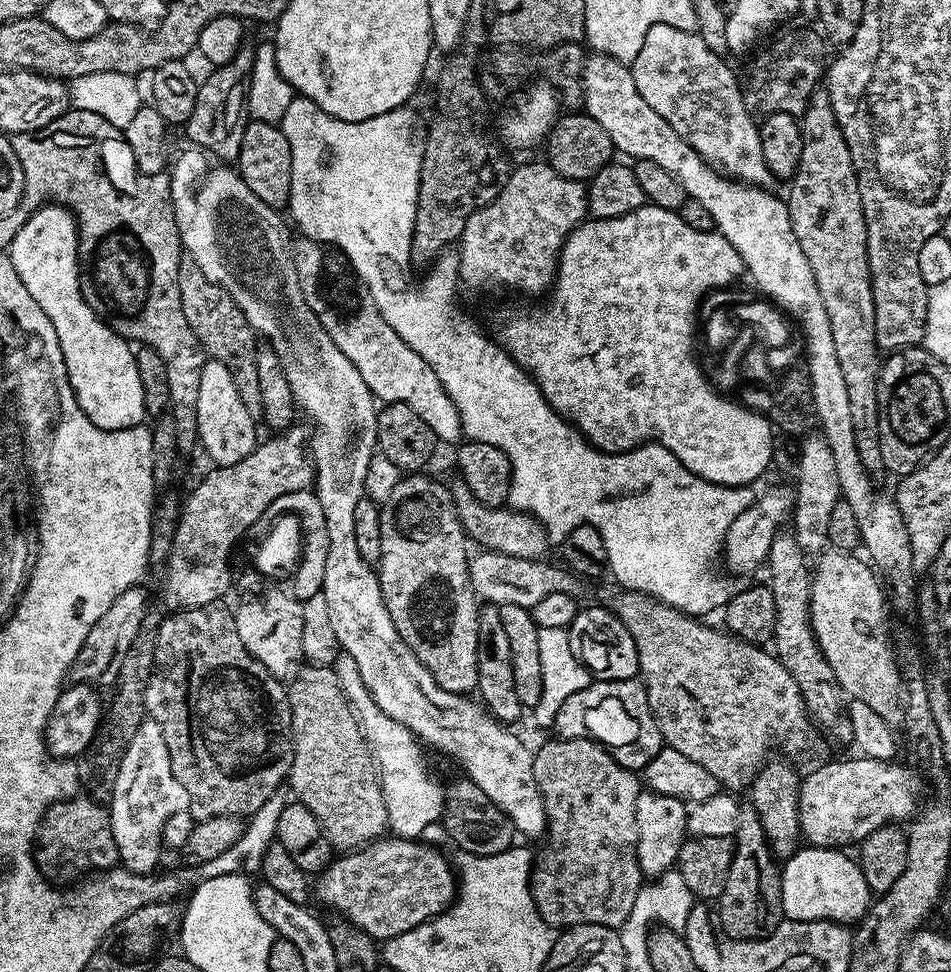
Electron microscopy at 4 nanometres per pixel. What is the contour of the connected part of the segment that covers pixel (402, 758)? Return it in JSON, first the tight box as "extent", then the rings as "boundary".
{"extent":[335,650,444,840],"boundary":[[[343,650],[336,656],[335,662],[338,686],[342,686],[344,696],[352,705],[357,720],[360,722],[364,739],[374,757],[378,769],[380,789],[386,802],[388,827],[395,835],[414,840],[423,837],[426,826],[437,823],[444,811],[444,788],[428,773],[428,764],[420,757],[421,745],[412,731],[382,714],[366,686],[362,674],[358,674],[358,662],[350,658]]]}

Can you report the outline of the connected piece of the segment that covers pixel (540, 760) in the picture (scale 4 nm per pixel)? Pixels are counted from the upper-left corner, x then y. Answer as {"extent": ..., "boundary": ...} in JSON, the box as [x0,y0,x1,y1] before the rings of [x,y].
{"extent":[532,736,642,930],"boundary":[[[579,736],[573,740],[551,738],[535,749],[532,765],[538,790],[544,799],[548,819],[548,849],[535,857],[532,866],[532,897],[538,914],[553,929],[563,930],[579,924],[593,924],[619,930],[642,885],[640,863],[636,860],[636,807],[642,780],[631,768],[624,768],[603,744]]]}

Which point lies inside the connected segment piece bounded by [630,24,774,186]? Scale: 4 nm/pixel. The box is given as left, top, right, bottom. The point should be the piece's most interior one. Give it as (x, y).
(681, 78)

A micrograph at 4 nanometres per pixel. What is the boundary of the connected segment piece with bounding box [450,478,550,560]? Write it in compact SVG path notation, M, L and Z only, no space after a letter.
M456 478L450 484L452 501L456 507L458 518L464 527L464 535L469 541L480 543L481 549L489 552L501 552L514 558L526 558L527 560L543 560L548 556L548 547L550 541L548 532L544 525L534 516L519 510L513 510L511 507L487 508L470 490L465 486L464 481Z

